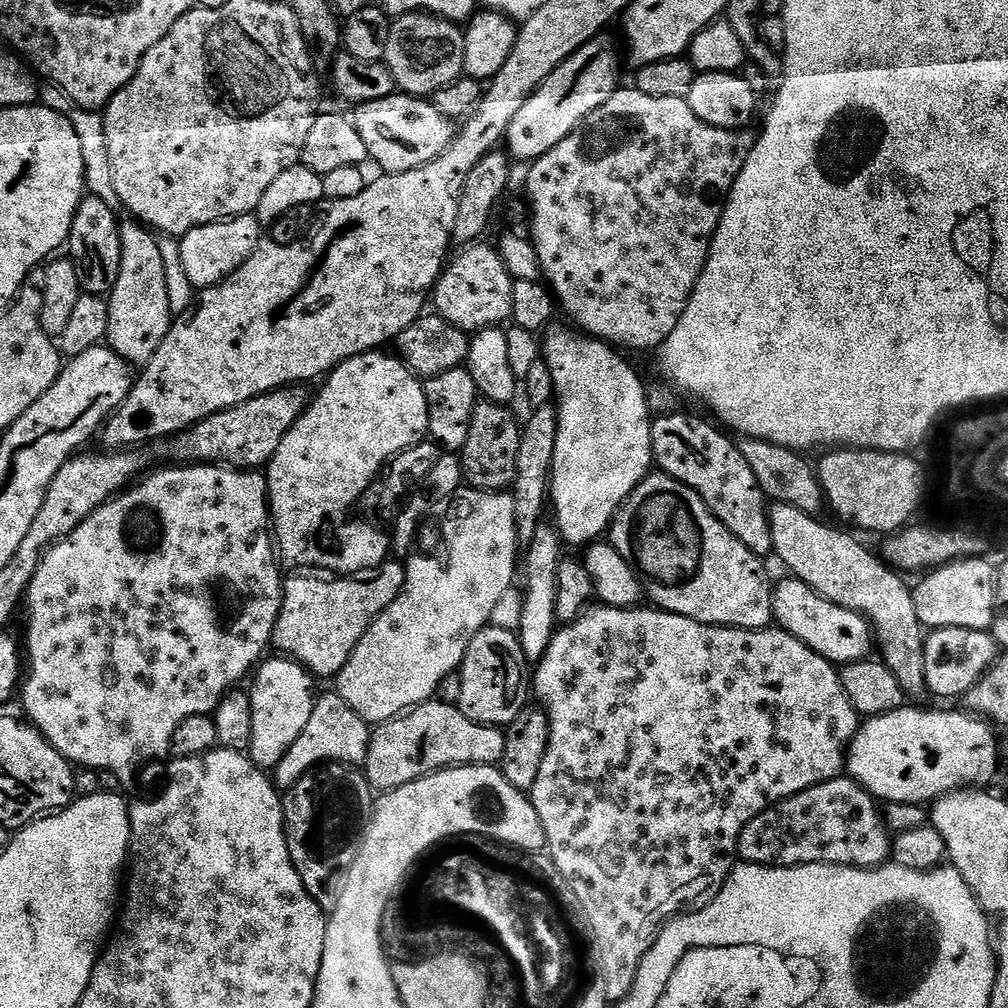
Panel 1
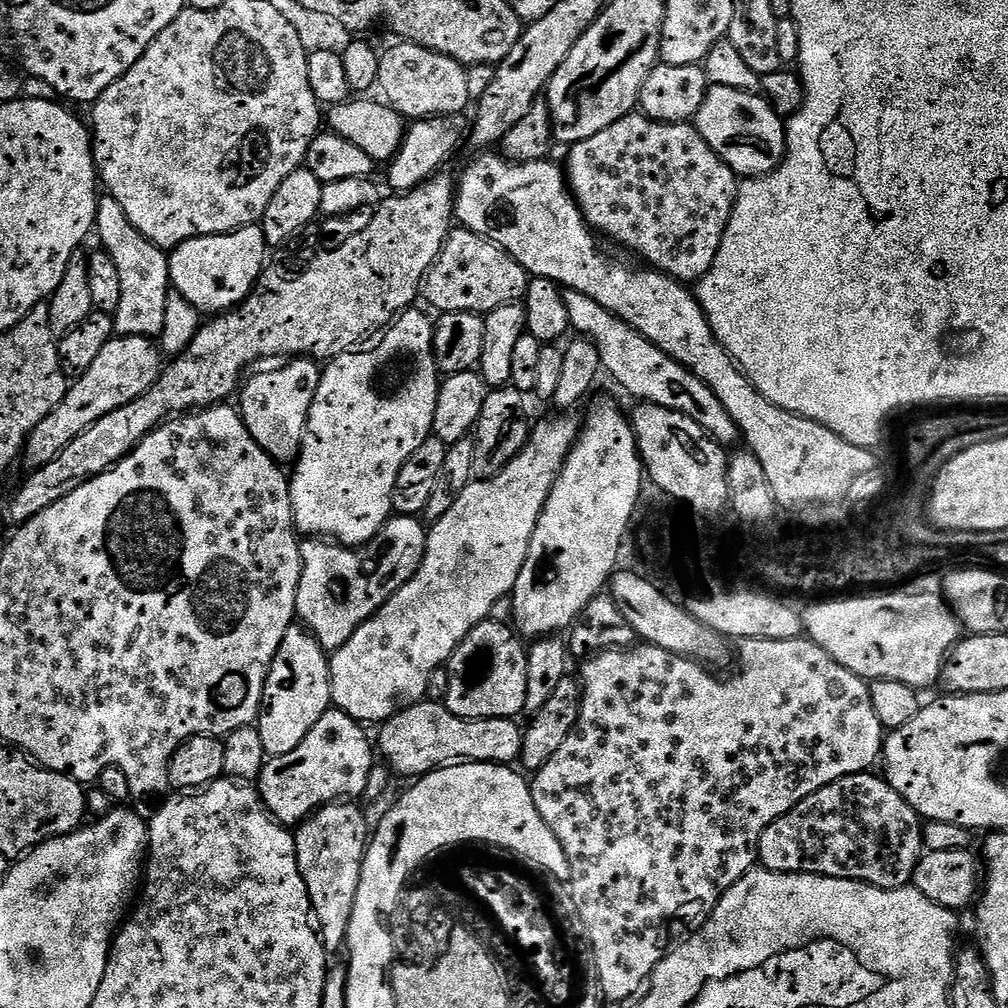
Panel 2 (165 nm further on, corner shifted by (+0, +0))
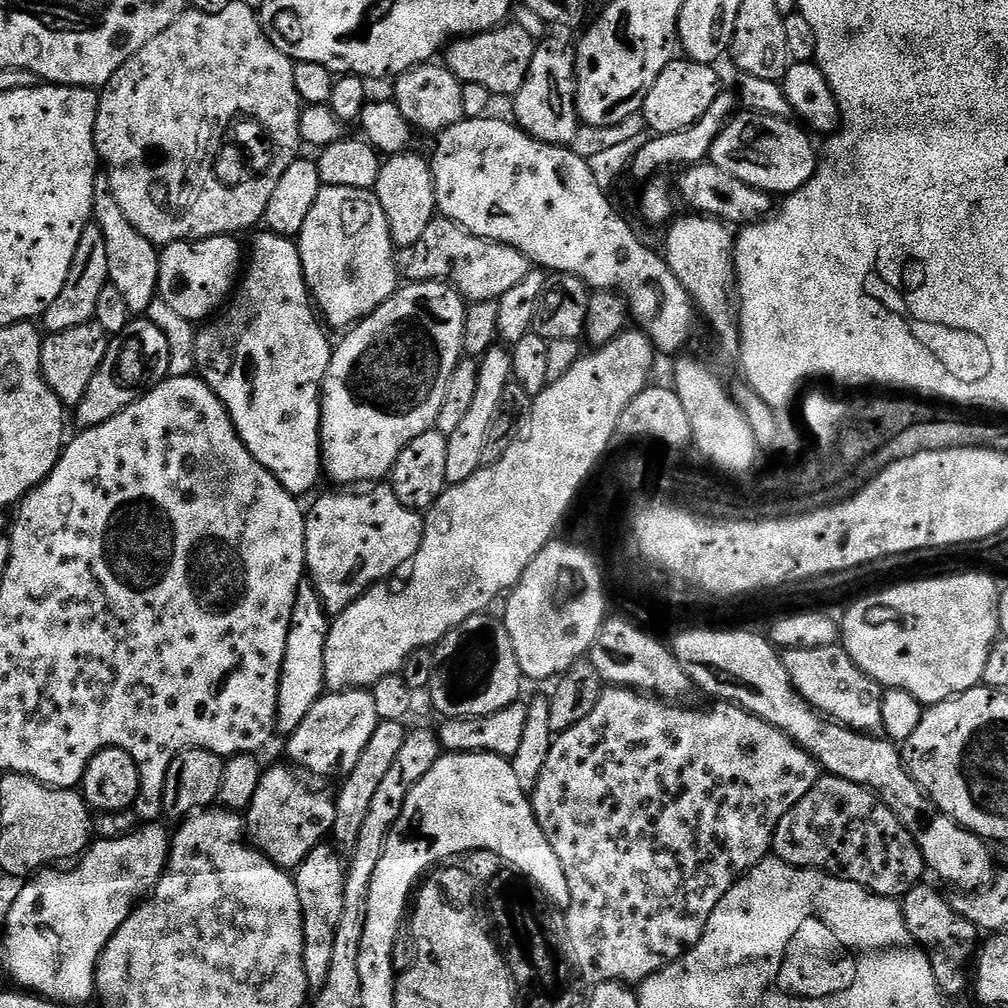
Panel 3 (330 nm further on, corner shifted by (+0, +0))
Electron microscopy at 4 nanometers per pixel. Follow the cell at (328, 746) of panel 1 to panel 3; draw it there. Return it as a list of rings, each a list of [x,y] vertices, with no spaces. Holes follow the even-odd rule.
[[[265,767],[261,771],[258,791],[254,794],[254,802],[246,810],[246,832],[251,843],[264,855],[269,856],[278,867],[295,870],[300,867],[302,862],[306,862],[306,858],[312,850],[329,839],[334,826],[336,802],[331,795],[327,796],[324,792],[308,792],[307,786],[291,772],[293,769],[288,768]]]

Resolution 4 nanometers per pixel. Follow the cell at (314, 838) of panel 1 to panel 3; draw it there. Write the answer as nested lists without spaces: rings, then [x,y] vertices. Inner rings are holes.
[[[331,843],[319,844],[310,852],[306,862],[302,862],[294,872],[298,898],[304,915],[304,969],[308,987],[312,990],[323,988],[326,974],[330,974],[330,957],[334,955],[334,934],[342,918],[344,887],[348,873],[345,857],[343,860],[335,850],[337,851]]]

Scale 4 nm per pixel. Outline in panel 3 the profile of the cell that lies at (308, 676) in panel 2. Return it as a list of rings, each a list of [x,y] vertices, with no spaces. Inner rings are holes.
[[[311,582],[301,584],[294,614],[290,622],[290,634],[286,638],[286,654],[282,662],[280,690],[278,692],[278,710],[276,711],[276,727],[281,733],[290,734],[302,726],[302,718],[310,714],[314,702],[318,702],[326,692],[326,638],[330,623],[329,613],[324,611],[320,595]]]

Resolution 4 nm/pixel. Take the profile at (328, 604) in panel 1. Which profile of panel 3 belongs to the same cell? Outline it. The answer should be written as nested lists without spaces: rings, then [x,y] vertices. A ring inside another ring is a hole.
[[[380,482],[369,492],[360,490],[336,490],[320,496],[307,509],[304,525],[306,526],[306,546],[304,562],[307,579],[316,587],[324,611],[339,614],[354,603],[363,592],[373,588],[375,584],[387,581],[400,567],[411,565],[414,554],[418,554],[418,546],[422,546],[424,537],[424,516],[412,508],[402,506],[387,483]]]

